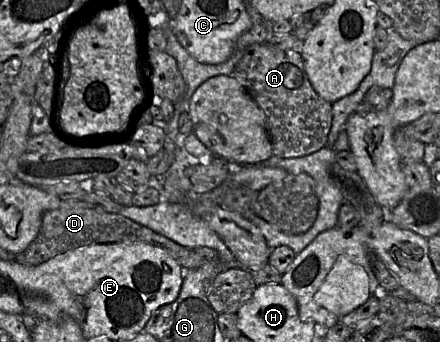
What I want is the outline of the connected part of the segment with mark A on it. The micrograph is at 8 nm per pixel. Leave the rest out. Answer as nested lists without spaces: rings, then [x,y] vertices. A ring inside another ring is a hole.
[[[262,44],[247,48],[231,76],[249,92],[267,119],[273,154],[281,158],[310,155],[327,145],[332,126],[332,104],[321,98],[304,70],[301,54]]]

